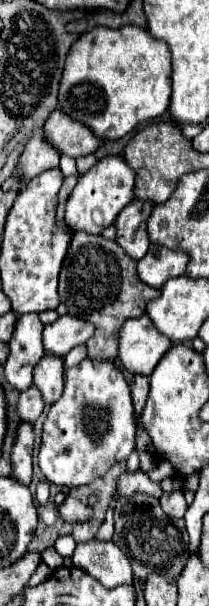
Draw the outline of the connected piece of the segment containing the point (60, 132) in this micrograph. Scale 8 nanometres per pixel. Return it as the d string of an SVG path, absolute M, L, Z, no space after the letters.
M54 110L42 126L42 134L46 142L50 142L62 156L82 158L86 154L94 154L100 146L100 140L86 128L84 124L68 118L64 112Z

